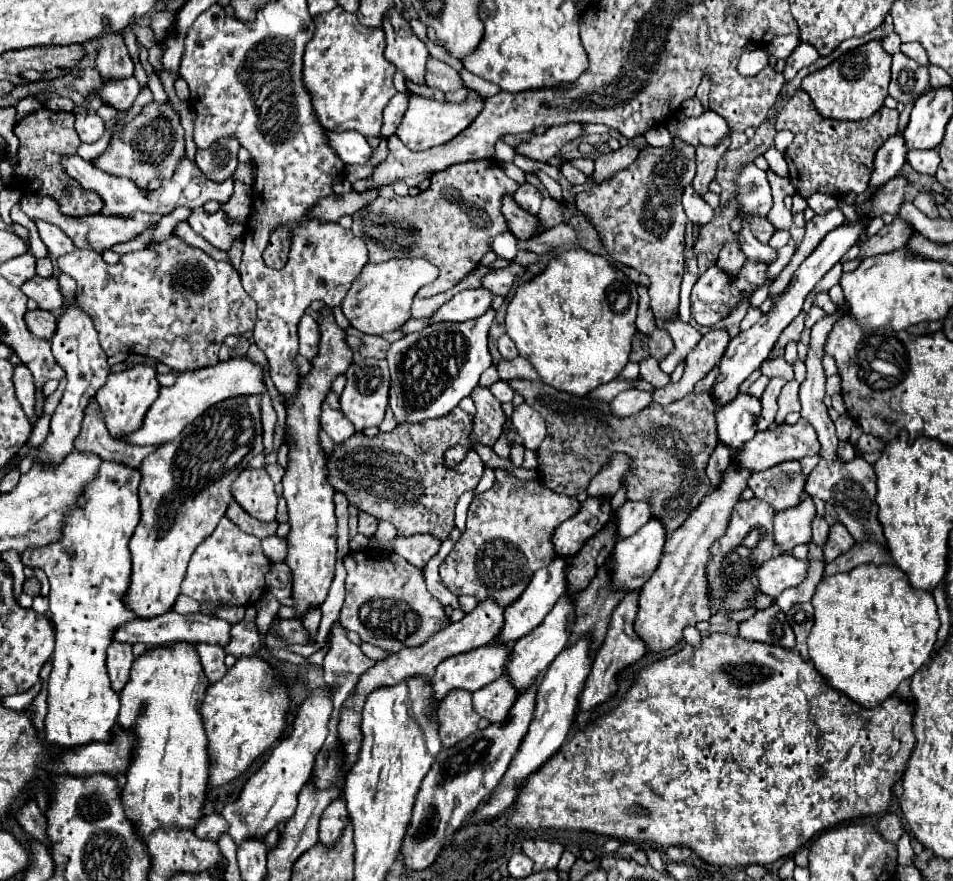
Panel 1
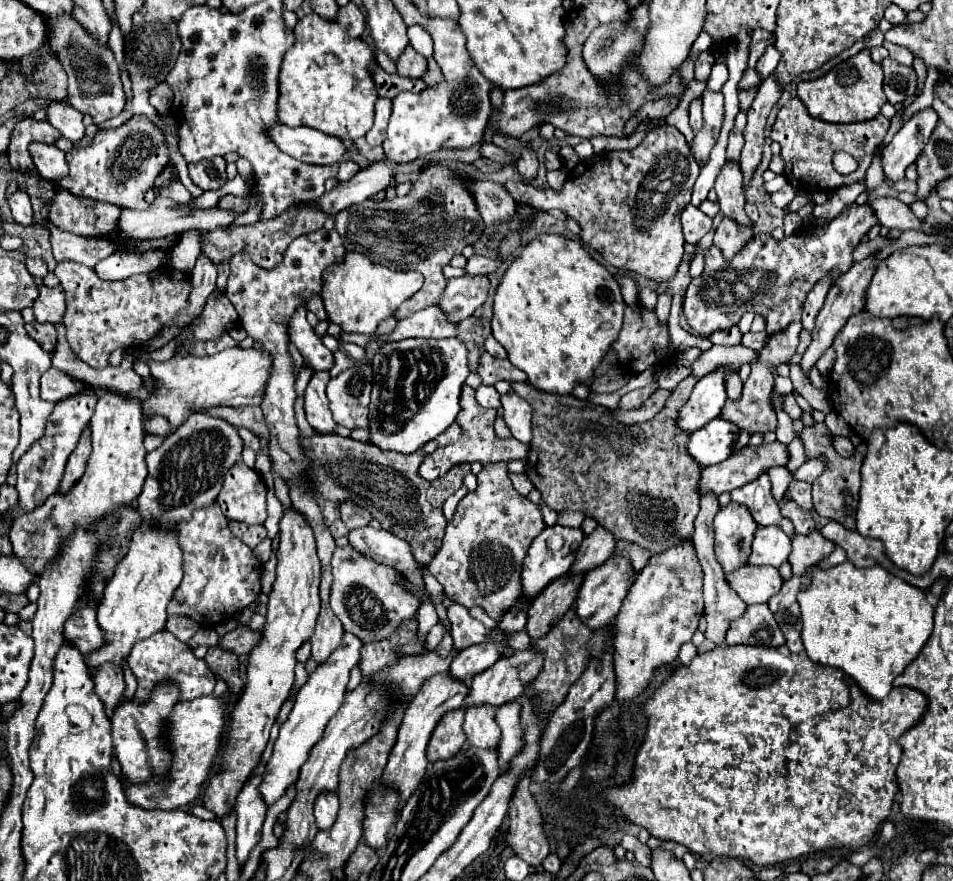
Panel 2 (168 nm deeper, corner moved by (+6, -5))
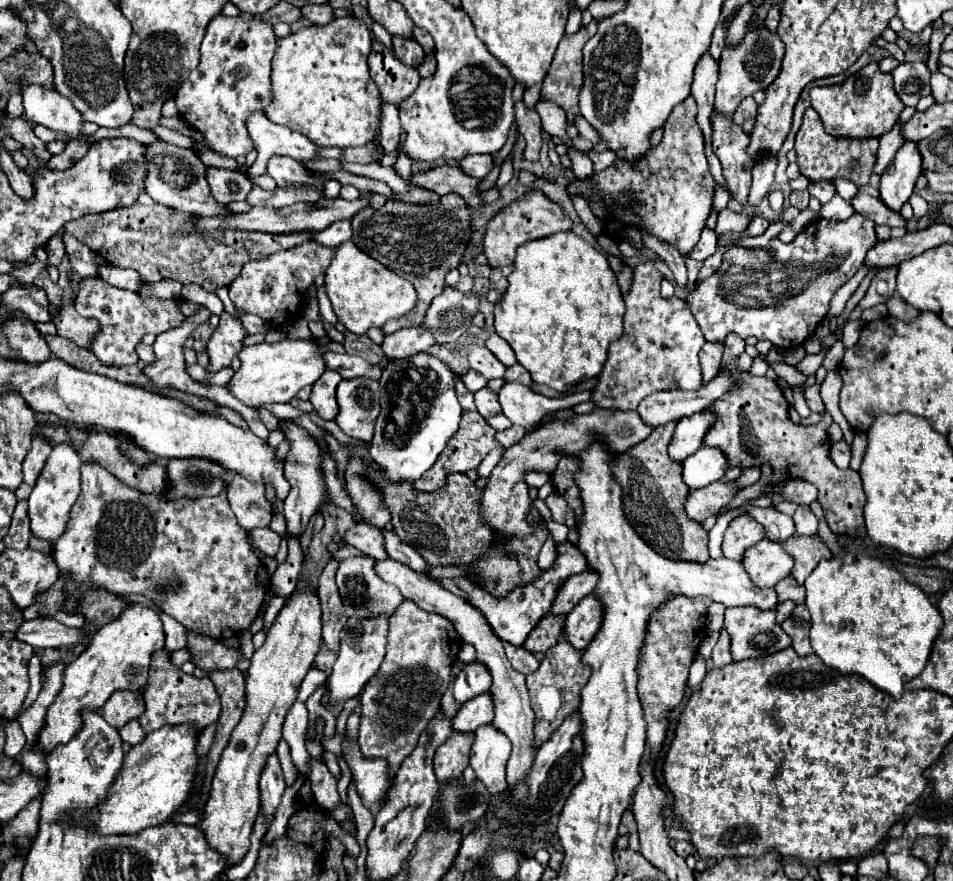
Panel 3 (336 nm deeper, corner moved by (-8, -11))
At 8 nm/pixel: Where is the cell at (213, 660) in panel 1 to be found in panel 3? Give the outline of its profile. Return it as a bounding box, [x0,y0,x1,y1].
[138,650,220,734]

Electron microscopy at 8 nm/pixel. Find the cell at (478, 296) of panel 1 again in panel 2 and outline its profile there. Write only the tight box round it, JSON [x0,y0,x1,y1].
[390,306,458,340]

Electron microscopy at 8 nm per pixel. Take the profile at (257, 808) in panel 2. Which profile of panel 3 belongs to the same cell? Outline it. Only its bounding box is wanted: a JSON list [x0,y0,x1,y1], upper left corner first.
[260,754,284,820]

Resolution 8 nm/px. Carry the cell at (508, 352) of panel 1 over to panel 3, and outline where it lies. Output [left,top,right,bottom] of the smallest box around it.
[486,334,516,366]

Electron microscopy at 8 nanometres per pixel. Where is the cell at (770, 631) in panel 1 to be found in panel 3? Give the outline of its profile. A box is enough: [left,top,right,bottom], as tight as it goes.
[724,606,792,662]

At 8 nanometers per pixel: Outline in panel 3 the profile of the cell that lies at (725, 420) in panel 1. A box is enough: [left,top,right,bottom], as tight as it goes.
[682,446,728,490]

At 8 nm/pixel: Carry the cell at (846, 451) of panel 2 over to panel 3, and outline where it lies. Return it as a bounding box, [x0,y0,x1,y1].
[830,440,850,468]

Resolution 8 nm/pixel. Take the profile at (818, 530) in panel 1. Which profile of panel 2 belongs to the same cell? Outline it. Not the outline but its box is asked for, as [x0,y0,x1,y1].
[782,502,816,534]

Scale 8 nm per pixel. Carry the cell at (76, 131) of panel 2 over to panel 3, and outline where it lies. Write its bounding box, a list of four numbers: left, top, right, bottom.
[22,84,82,136]

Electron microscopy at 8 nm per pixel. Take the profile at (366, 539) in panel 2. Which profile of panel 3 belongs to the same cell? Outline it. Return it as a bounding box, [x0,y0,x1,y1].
[342,522,386,560]

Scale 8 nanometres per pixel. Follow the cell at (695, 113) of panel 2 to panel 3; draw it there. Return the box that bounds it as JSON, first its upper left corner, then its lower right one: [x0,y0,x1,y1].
[692,52,718,168]

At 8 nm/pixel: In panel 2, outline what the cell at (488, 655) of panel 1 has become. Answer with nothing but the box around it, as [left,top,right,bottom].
[384,672,470,806]

